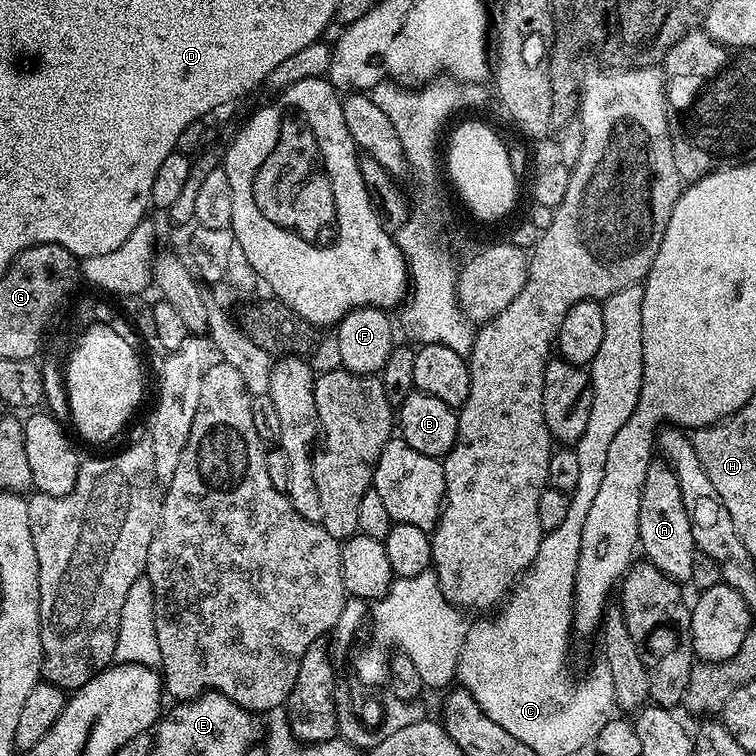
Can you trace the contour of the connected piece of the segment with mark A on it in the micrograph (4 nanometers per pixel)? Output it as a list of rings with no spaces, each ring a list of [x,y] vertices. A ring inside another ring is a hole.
[[[656,458],[643,469],[642,483],[638,488],[638,507],[639,547],[648,555],[645,556],[647,563],[658,566],[662,574],[666,574],[674,581],[691,581],[694,554],[697,551],[696,543],[690,530],[686,506],[682,506],[682,490],[678,488],[678,478],[671,463]]]

